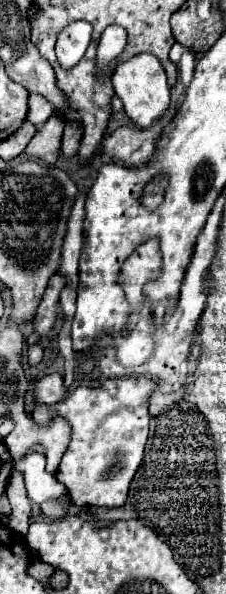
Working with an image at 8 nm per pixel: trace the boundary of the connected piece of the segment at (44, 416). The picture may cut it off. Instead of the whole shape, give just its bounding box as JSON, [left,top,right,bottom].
[31,376,155,508]

